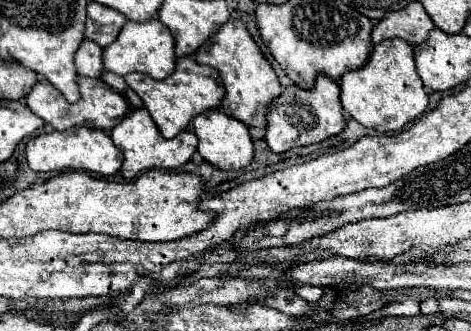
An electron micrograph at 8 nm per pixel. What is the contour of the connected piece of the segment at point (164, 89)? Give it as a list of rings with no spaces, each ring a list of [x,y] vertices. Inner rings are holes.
[[[189,55],[179,57],[175,71],[161,81],[149,77],[149,75],[141,75],[141,73],[129,73],[123,79],[143,99],[145,109],[149,111],[149,115],[157,123],[161,135],[167,139],[185,131],[197,113],[203,113],[205,109],[219,107],[223,93],[225,93],[225,87],[221,85],[219,71],[213,67],[207,67],[207,65],[199,65]]]

